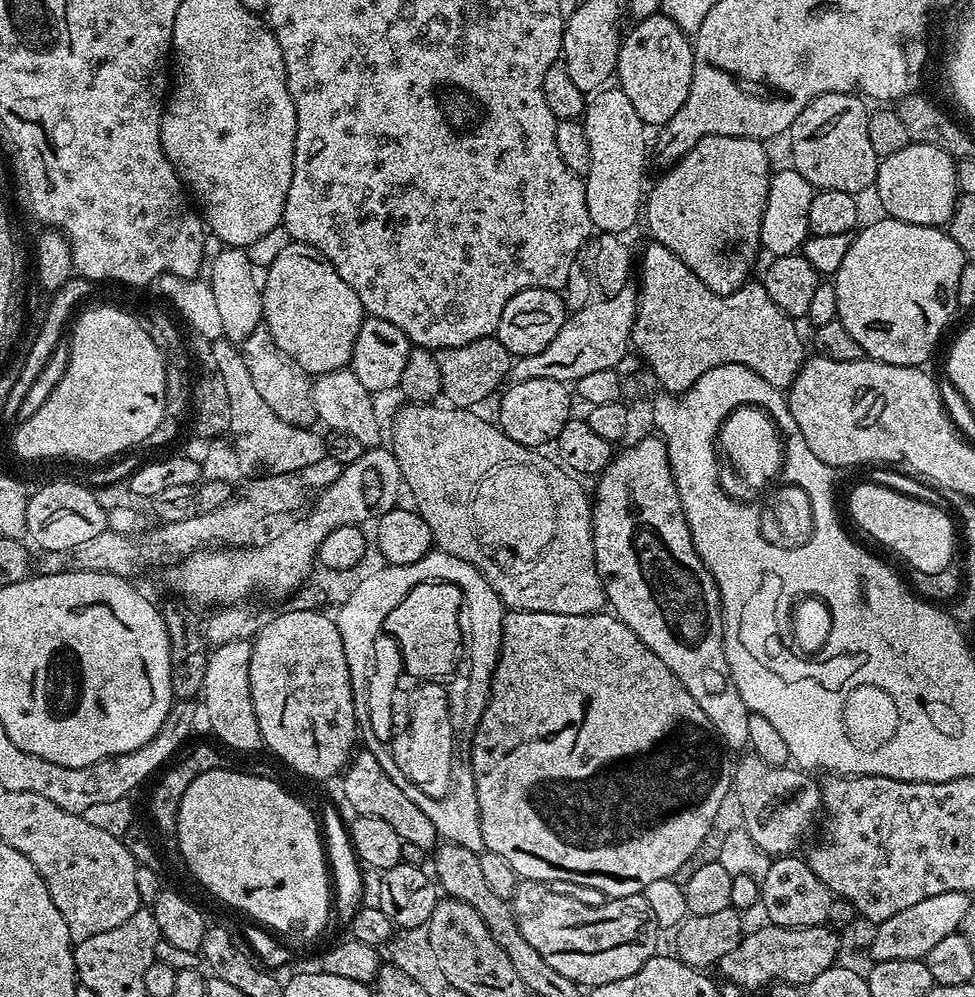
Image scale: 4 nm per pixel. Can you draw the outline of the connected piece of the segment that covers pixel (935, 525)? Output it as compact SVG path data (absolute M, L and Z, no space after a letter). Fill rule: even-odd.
M869 482L858 485L849 494L848 512L852 515L853 522L870 539L877 540L882 547L889 548L892 552L897 552L912 567L913 573L938 574L949 571L951 564L948 563L956 552L956 544L958 548L958 528L953 517L944 508L918 502L918 498Z

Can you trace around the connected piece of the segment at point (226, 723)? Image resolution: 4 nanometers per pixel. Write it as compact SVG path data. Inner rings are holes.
M235 640L215 645L209 651L206 662L202 712L208 715L208 724L213 734L221 740L219 743L225 749L233 748L236 752L256 752L264 748L262 730L258 730L258 718L254 714L254 702L250 694L252 643L252 640Z

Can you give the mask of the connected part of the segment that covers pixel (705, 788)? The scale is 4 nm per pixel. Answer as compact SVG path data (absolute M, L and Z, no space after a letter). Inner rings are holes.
M604 610L594 614L542 614L541 612L509 611L504 617L502 650L492 675L492 691L489 694L488 705L485 706L484 713L477 719L475 731L470 737L470 743L472 743L470 755L473 790L478 798L480 825L482 826L482 838L484 839L485 849L494 854L502 854L502 858L506 858L506 862L510 862L510 866L514 866L517 877L526 880L555 882L560 886L568 886L564 884L577 884L580 888L593 888L594 891L601 892L601 897L604 898L639 896L643 893L646 886L650 886L650 882L669 879L669 876L674 874L674 870L678 866L682 866L682 862L686 862L686 858L690 858L690 854L694 854L694 850L698 850L699 844L702 843L702 838L706 838L706 834L713 831L715 824L712 823L715 822L716 815L719 814L720 807L724 804L724 799L727 796L729 799L730 793L734 788L733 765L730 763L730 760L728 764L727 758L724 757L726 755L725 749L722 747L716 731L710 726L710 718L706 718L706 714L702 714L701 708L698 707L698 702L694 702L694 698L690 698L690 694L686 691L686 686L682 686L682 682L678 682L678 678L674 678L670 666L666 666L666 662L662 662L662 658L658 658L658 654L654 654L654 650L650 650L650 646L646 646L646 642L642 642L642 638L638 638L638 634L634 634L634 630L630 630L630 626L623 624L615 614L609 614Z

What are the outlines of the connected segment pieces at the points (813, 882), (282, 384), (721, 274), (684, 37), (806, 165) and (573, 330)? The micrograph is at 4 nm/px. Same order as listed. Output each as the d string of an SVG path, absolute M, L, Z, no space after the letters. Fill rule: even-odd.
M789 854L773 859L770 870L766 870L766 878L759 881L759 907L764 908L767 923L777 924L783 928L809 928L824 926L829 923L832 914L834 897L832 891L810 870L807 859L799 855Z
M261 326L253 330L242 342L242 351L246 370L250 370L250 379L254 381L258 394L262 394L266 406L270 406L270 410L274 410L274 414L278 414L282 422L301 426L312 426L317 423L312 380L286 353L278 350L268 328Z
M707 136L697 142L694 147L688 151L682 159L672 165L663 173L664 177L657 182L646 196L646 203L643 205L642 212L647 218L648 228L652 231L651 239L655 243L666 246L666 250L670 250L674 254L678 254L682 258L682 262L686 262L686 266L690 266L690 270L694 270L694 274L698 274L698 278L710 290L714 290L714 294L719 296L729 296L734 294L738 289L749 283L752 272L752 263L756 260L756 255L761 255L760 246L760 223L762 222L762 214L766 210L766 198L770 190L770 182L772 181L772 173L774 165L768 161L768 152L763 143L759 140L751 140L750 138L738 138L737 136Z
M657 14L652 17L648 17L645 20L637 20L631 25L633 28L627 29L626 35L620 41L620 53L617 56L617 66L615 71L615 79L618 81L618 87L626 92L628 98L630 98L631 105L633 105L638 112L638 117L644 120L648 126L662 126L666 122L670 122L670 118L674 118L674 114L678 114L678 110L682 110L682 102L686 102L686 94L690 94L690 78L692 77L692 71L694 70L694 58L692 57L692 45L693 41L690 39L689 33L683 32L674 20L670 17Z
M851 92L822 94L811 100L806 110L802 110L802 114L798 114L798 118L794 118L794 122L788 127L786 136L787 139L792 139L791 167L796 168L798 174L802 174L802 178L806 178L806 182L812 184L813 189L825 188L861 194L860 192L866 191L867 188L869 191L875 185L878 157L874 154L874 146L870 146L868 129L870 108L867 108L863 102L865 103L859 95Z
M627 286L604 302L573 311L565 319L562 330L554 334L554 342L550 342L546 350L513 359L508 380L514 384L530 382L530 378L554 378L574 382L578 378L586 378L586 374L595 374L598 370L619 369L624 355L630 352L632 327L636 321L637 295L635 287Z

